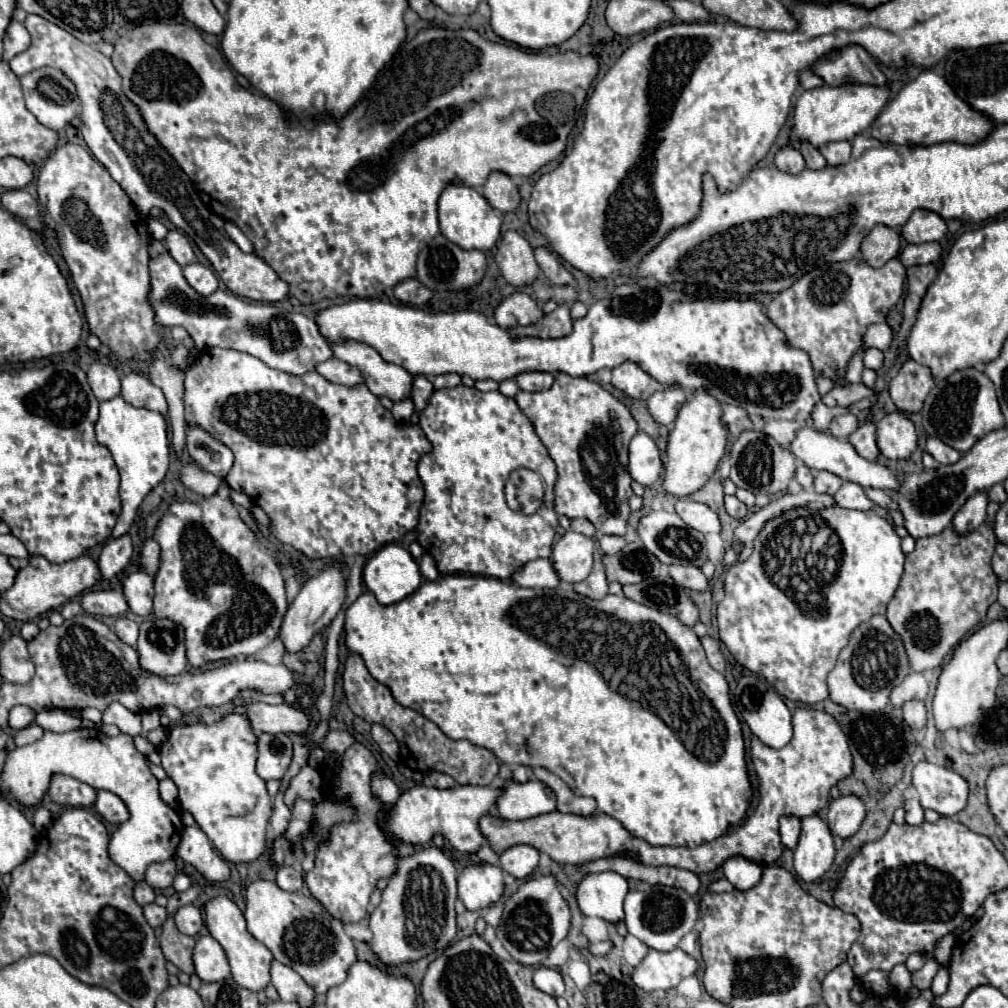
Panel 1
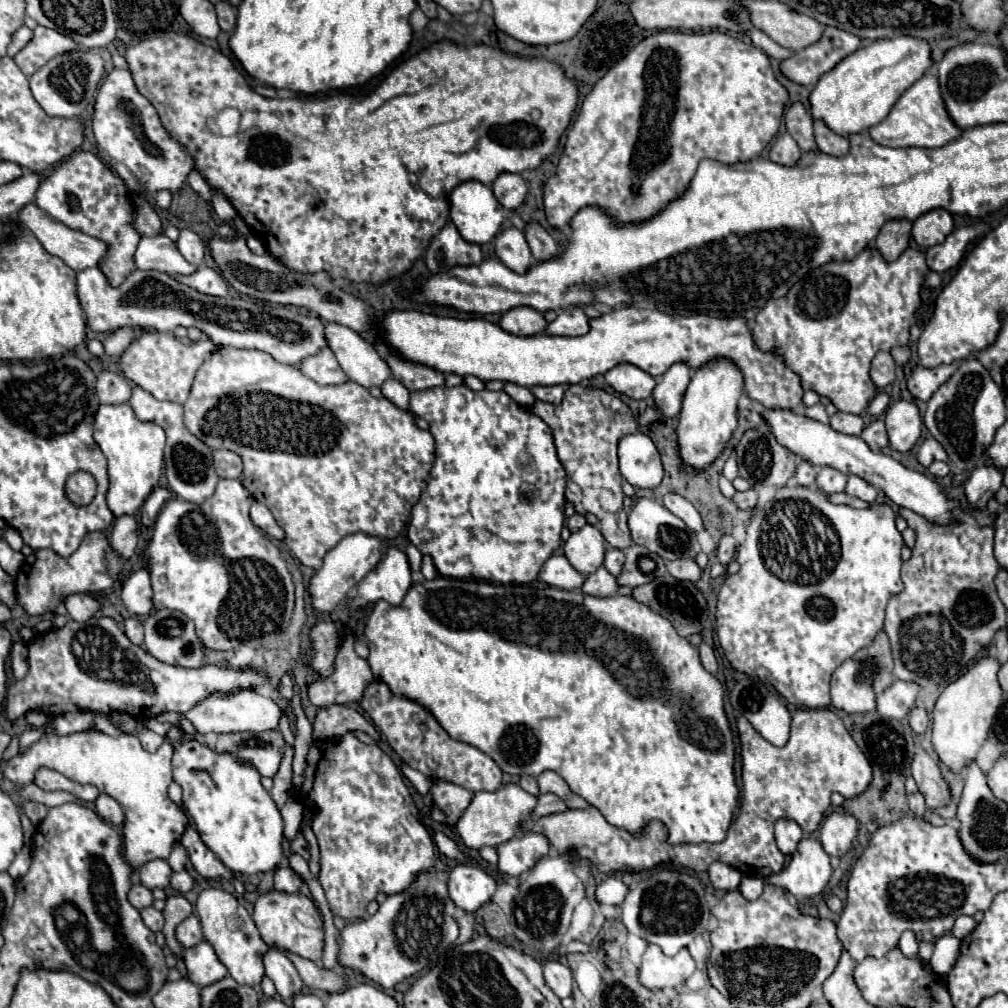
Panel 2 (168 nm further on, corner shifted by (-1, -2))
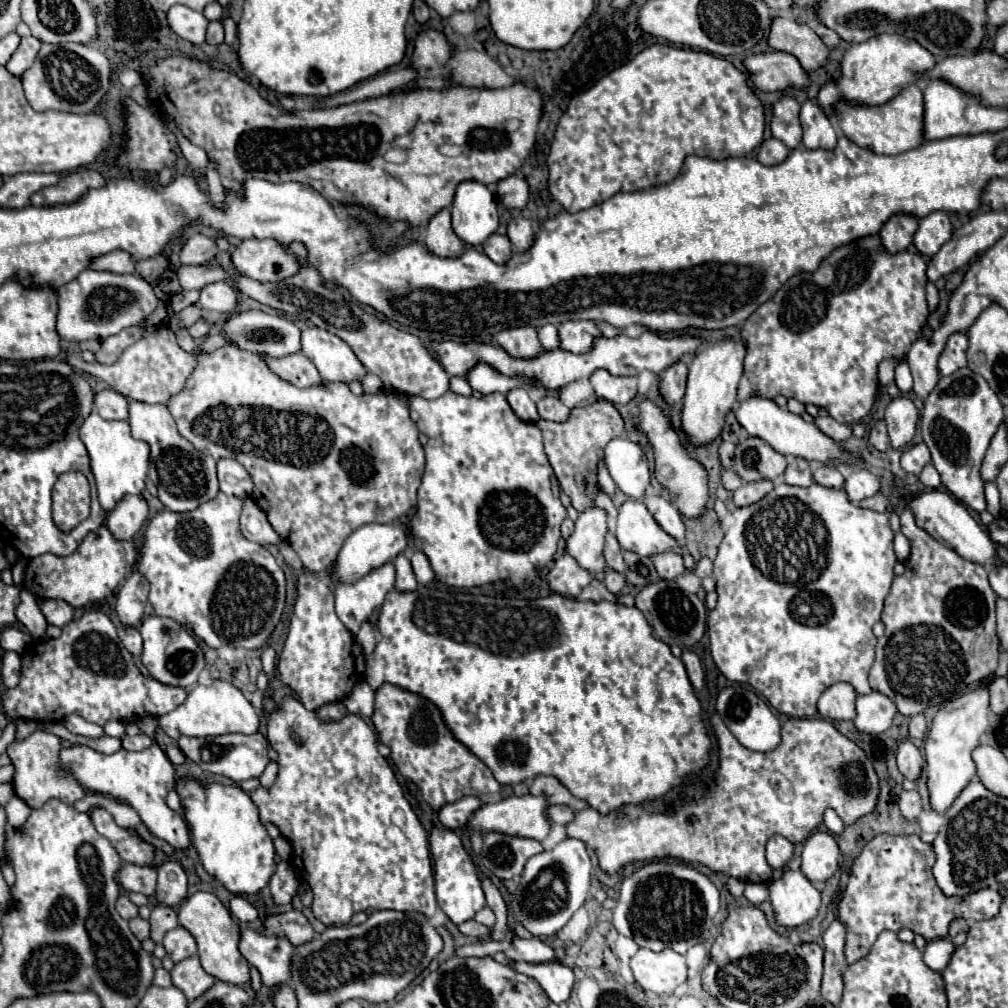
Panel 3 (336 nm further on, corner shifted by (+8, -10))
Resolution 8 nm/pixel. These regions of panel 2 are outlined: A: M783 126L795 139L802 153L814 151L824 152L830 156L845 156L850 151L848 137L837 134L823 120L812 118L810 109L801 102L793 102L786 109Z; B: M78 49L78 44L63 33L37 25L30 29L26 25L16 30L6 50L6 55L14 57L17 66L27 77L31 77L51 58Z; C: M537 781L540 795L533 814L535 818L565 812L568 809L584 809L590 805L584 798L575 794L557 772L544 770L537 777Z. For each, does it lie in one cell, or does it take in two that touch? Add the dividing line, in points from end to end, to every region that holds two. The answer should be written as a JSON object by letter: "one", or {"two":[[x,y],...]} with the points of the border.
{"A":{"two":[[814,119],[812,127],[817,148]]},"B":{"two":[[32,29],[32,36],[14,57]]},"C":{"two":[[540,794],[547,792],[555,793],[568,808]]}}

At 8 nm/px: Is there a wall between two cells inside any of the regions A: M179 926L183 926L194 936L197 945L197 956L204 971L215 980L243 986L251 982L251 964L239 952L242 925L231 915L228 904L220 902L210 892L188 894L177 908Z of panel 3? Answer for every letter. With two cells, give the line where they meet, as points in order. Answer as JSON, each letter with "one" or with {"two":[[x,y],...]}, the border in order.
{"A":"one"}

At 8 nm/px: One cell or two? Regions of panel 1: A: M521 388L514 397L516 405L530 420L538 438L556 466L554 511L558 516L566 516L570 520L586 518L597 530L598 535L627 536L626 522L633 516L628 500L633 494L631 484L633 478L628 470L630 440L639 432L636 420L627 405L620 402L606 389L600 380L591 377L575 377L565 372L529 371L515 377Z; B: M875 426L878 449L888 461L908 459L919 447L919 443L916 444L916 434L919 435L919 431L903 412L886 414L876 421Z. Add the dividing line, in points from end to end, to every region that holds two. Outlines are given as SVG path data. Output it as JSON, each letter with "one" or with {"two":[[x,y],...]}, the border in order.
{"A":{"two":[[555,373],[551,385],[546,389],[536,391],[521,389]]},"B":"one"}

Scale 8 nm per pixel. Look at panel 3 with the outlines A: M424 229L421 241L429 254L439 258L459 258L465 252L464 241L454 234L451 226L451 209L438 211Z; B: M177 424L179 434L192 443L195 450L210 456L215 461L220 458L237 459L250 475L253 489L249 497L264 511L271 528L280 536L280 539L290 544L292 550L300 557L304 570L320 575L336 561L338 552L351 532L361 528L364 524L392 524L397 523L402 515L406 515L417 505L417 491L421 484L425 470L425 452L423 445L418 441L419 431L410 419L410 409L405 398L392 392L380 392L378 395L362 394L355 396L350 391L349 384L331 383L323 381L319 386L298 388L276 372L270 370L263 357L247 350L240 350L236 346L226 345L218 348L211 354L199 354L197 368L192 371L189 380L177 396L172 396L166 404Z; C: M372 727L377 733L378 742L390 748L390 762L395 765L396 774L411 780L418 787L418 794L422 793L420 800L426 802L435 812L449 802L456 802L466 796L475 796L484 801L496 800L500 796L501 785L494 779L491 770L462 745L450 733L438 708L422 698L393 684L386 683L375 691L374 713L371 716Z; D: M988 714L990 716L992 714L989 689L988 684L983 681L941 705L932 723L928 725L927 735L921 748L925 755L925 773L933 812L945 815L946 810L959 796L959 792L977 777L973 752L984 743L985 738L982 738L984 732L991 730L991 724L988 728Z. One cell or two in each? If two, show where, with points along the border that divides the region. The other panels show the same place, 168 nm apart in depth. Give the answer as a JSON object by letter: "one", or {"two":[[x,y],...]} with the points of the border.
{"A":"one","B":"one","C":"one","D":"one"}

